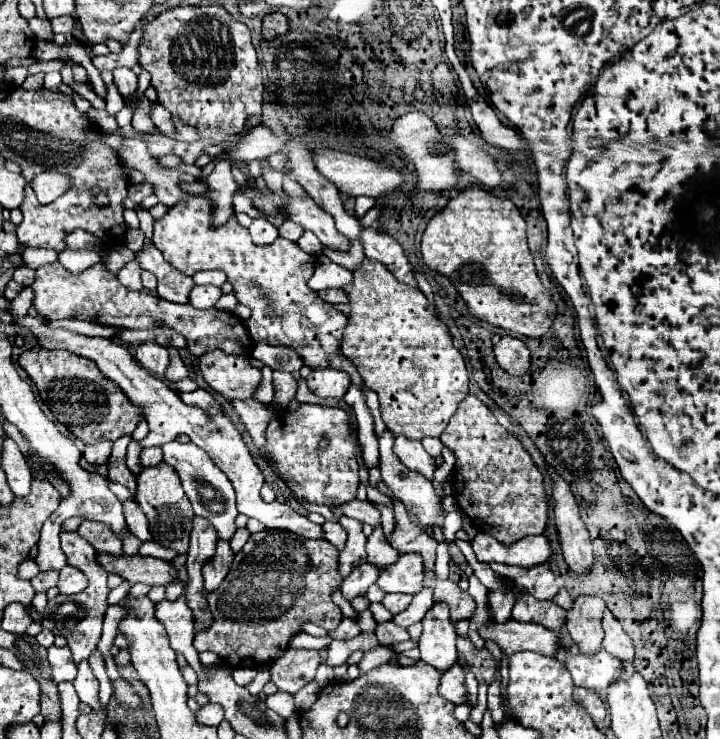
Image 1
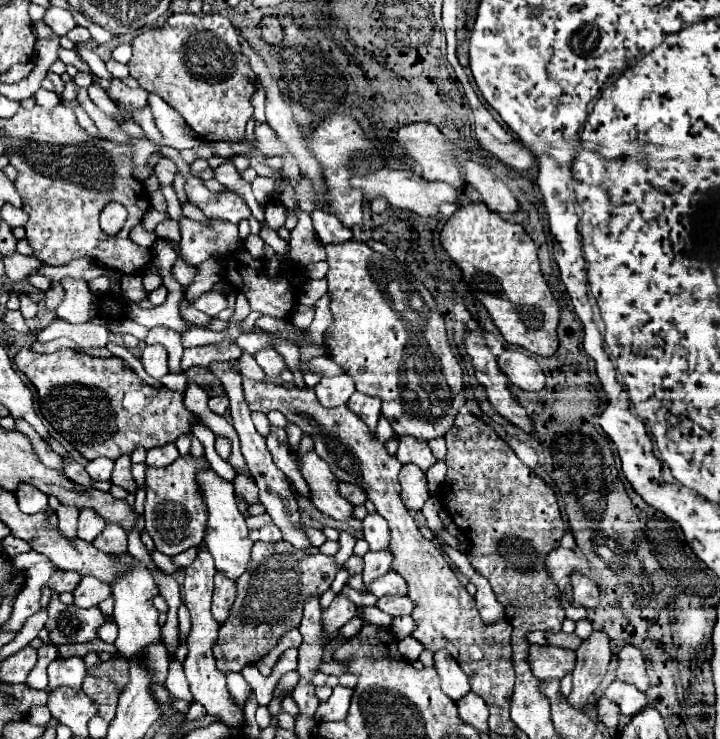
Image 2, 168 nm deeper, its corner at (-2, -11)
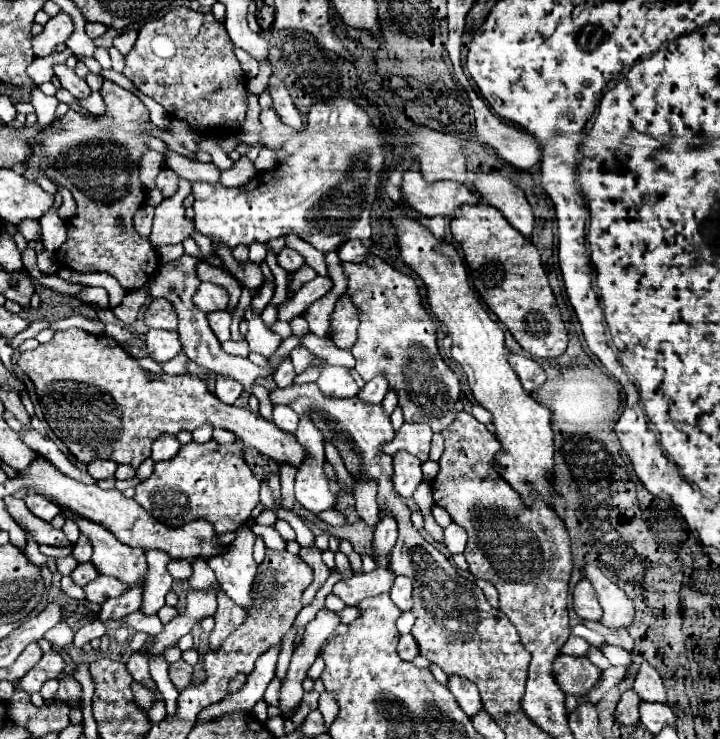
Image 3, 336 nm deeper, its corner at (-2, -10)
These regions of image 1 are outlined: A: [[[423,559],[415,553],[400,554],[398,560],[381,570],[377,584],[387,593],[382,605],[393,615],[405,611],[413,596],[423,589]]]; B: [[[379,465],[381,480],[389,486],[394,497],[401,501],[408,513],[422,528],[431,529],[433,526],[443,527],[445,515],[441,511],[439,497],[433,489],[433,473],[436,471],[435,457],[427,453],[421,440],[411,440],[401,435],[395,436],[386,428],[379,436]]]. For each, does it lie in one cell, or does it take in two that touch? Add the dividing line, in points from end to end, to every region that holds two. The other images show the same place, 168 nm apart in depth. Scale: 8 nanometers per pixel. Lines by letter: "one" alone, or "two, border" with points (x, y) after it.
A: two, border (387, 594), (399, 591), (409, 593), (412, 596)
B: two, border (395, 436), (392, 443), (393, 453), (408, 468), (418, 470), (430, 480)

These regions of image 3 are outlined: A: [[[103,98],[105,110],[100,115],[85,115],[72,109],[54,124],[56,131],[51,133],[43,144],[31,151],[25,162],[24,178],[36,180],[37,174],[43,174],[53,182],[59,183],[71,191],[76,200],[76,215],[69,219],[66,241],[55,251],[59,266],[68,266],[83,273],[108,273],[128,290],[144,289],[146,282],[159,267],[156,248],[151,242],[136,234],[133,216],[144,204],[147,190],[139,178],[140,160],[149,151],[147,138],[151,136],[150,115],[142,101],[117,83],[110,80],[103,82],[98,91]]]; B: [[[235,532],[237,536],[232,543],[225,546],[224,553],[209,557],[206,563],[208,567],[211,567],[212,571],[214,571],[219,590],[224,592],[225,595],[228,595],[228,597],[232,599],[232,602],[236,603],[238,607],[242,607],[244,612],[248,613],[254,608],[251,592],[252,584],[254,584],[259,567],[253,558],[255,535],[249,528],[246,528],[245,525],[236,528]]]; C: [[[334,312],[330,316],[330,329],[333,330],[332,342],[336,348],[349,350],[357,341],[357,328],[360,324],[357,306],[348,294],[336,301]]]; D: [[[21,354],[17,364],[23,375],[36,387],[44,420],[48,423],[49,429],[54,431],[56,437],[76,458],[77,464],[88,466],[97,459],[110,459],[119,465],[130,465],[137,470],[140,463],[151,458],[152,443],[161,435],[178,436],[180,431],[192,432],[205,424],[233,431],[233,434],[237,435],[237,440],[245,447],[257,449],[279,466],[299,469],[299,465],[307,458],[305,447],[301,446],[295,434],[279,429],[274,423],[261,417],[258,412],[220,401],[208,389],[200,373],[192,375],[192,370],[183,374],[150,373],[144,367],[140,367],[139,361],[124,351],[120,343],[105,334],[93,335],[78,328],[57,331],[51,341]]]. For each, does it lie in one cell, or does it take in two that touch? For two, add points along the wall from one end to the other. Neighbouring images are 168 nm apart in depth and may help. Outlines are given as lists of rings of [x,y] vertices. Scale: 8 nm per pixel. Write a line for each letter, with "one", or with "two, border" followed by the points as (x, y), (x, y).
A: one
B: one
C: one
D: one

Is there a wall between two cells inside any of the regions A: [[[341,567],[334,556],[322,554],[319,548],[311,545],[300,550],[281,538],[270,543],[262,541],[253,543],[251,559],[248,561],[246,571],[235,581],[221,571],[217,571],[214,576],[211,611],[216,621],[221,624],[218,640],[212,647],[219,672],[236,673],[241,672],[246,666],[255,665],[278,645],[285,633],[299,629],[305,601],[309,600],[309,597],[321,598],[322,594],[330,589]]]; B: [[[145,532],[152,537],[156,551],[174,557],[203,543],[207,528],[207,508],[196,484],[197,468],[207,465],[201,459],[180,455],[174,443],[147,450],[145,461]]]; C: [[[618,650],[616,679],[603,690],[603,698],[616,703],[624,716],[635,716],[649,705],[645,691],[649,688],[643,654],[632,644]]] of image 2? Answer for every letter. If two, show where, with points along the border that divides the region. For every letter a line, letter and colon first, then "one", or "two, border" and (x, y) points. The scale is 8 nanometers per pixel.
A: two, border (235, 581), (236, 595), (227, 613), (227, 617), (221, 625)
B: two, border (181, 455), (163, 467), (146, 466)
C: two, border (616, 679), (632, 683), (644, 692)

